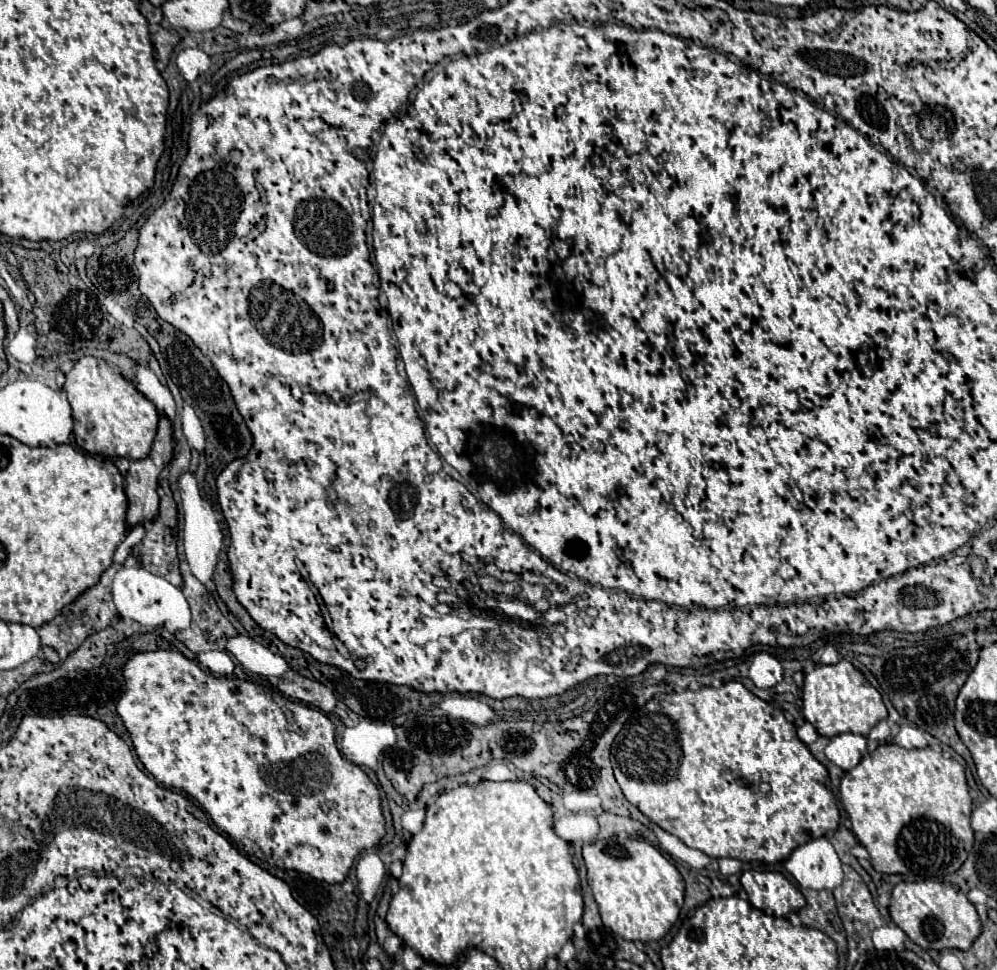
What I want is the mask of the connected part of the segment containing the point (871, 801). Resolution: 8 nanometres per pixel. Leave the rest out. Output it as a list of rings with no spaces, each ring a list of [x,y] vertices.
[[[885,743],[885,745],[879,745],[873,753],[869,753],[867,757],[863,757],[859,761],[857,767],[853,767],[851,771],[847,771],[841,779],[841,803],[845,807],[845,811],[849,813],[849,821],[851,821],[851,827],[853,827],[853,833],[857,837],[857,841],[869,851],[871,855],[871,865],[875,871],[879,873],[901,873],[901,875],[907,875],[907,873],[913,873],[913,875],[919,875],[923,879],[943,879],[951,873],[955,873],[967,859],[971,847],[973,847],[973,829],[969,825],[969,817],[971,817],[971,795],[969,795],[969,787],[967,787],[967,779],[965,779],[965,771],[963,767],[955,761],[955,759],[949,759],[949,757],[943,757],[941,753],[933,751],[931,747],[925,747],[925,749],[903,749],[895,743]]]

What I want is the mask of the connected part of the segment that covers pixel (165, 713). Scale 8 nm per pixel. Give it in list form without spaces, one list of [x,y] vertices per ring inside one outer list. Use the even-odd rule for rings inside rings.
[[[149,651],[149,653],[137,653],[133,655],[125,669],[125,685],[127,691],[123,693],[123,697],[117,703],[117,713],[121,715],[131,741],[135,745],[135,751],[139,755],[139,761],[145,765],[145,769],[165,787],[175,787],[175,789],[183,789],[188,796],[195,799],[205,807],[205,811],[211,815],[213,823],[229,833],[239,845],[243,845],[243,849],[261,859],[261,861],[269,861],[273,865],[281,865],[287,869],[297,869],[299,873],[307,873],[319,881],[327,881],[327,883],[343,883],[353,861],[355,855],[359,855],[363,849],[369,849],[373,845],[377,845],[381,841],[381,837],[385,835],[385,819],[381,813],[381,797],[379,791],[375,787],[375,783],[367,777],[367,773],[343,759],[343,755],[339,753],[337,745],[335,745],[335,725],[331,723],[331,719],[321,713],[315,707],[303,705],[303,703],[293,703],[287,697],[279,695],[279,699],[275,697],[275,693],[259,689],[255,683],[245,681],[245,679],[237,679],[237,677],[213,677],[211,673],[205,673],[197,667],[197,663],[189,661],[187,657],[183,657],[179,651]]]

